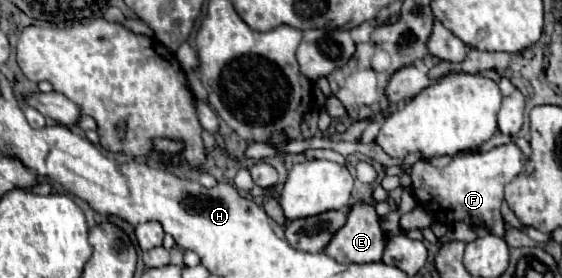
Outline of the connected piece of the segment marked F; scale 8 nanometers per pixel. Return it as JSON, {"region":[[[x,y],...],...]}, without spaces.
{"region":[[[506,143],[486,153],[454,157],[446,167],[434,167],[426,161],[416,161],[412,167],[412,195],[416,203],[432,215],[434,221],[460,221],[476,231],[482,229],[502,237],[508,229],[500,213],[504,201],[504,187],[524,169],[524,163],[526,157],[516,147],[516,143]]]}

